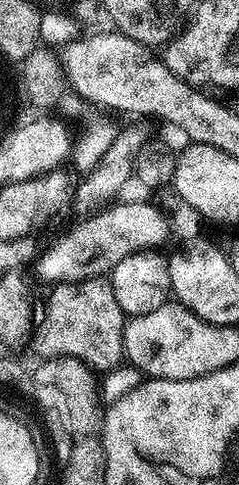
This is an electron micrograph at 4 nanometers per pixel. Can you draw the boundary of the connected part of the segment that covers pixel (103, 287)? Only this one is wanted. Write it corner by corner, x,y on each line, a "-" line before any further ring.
106,277
87,278
83,282
61,282
50,287
51,295
47,298
47,311
43,319
38,319
31,338
31,350
36,359
44,358
79,358
85,365
96,372
112,370
124,361
123,323
125,315
121,304
117,304
117,296
113,296
113,288

